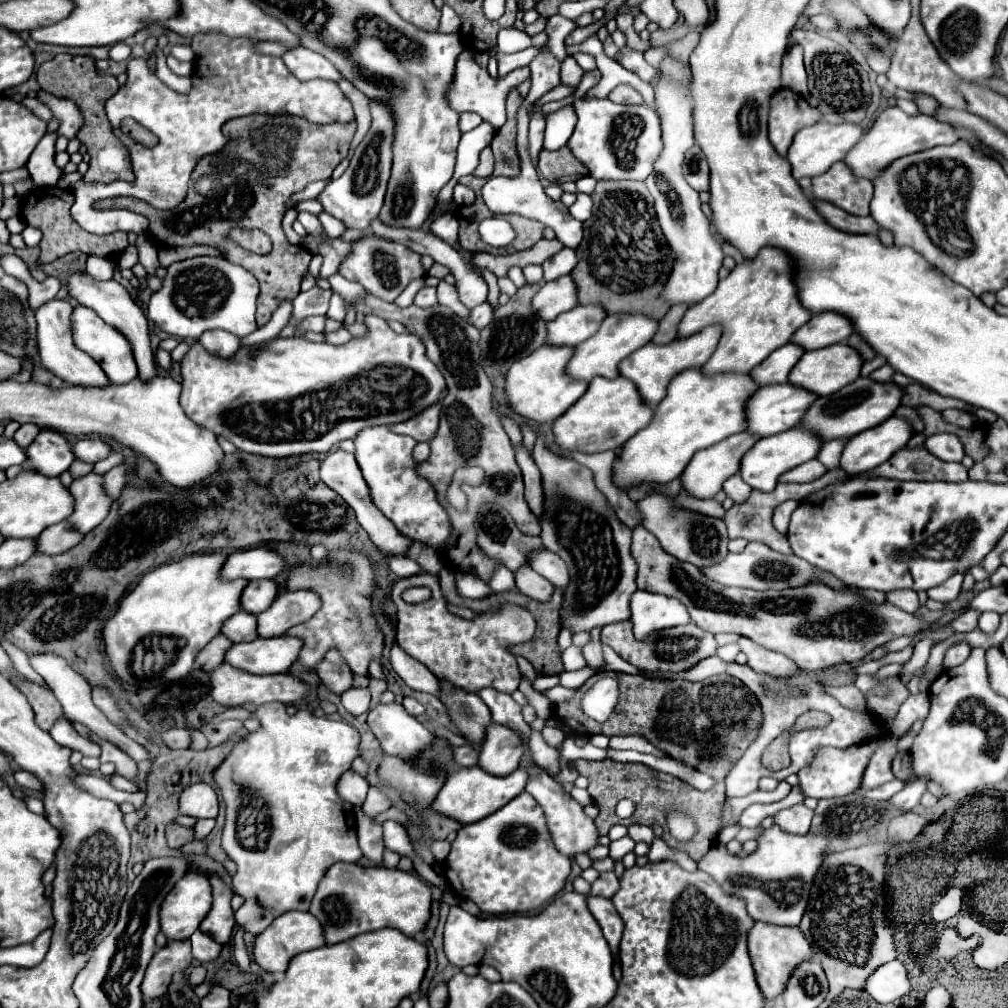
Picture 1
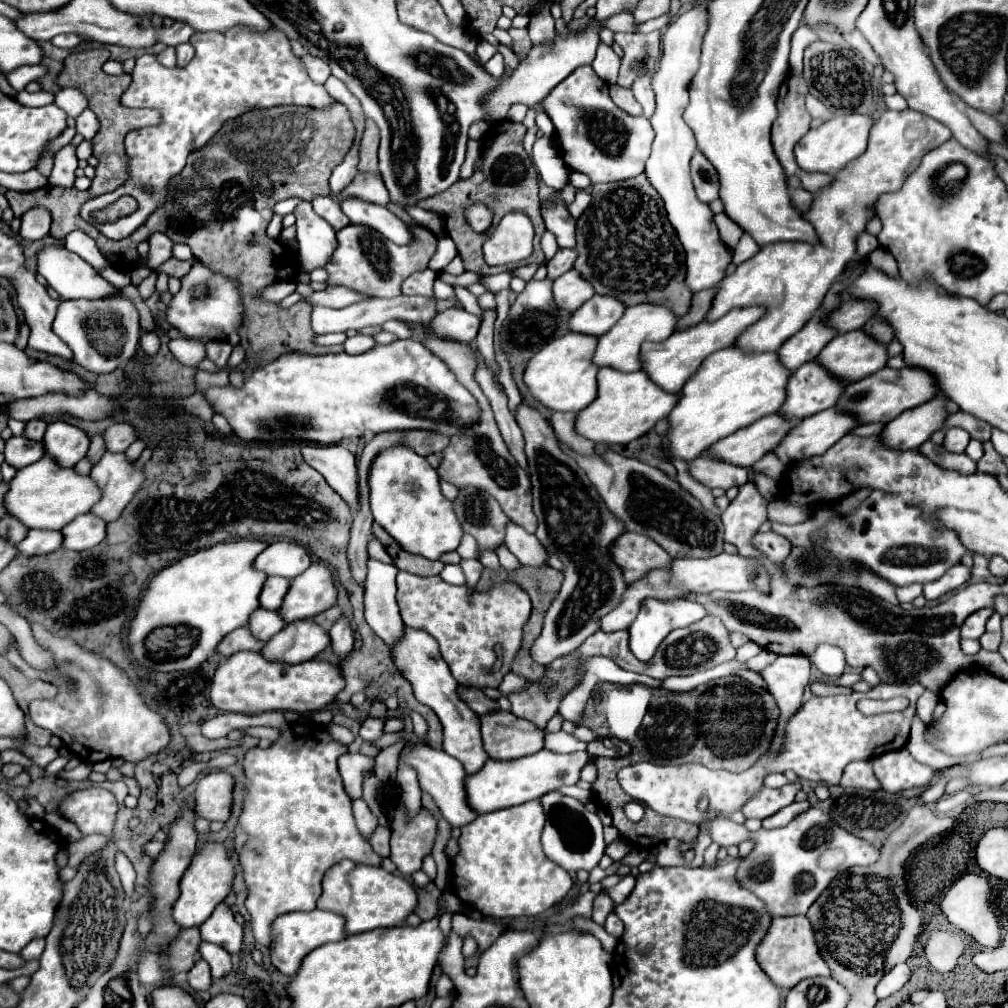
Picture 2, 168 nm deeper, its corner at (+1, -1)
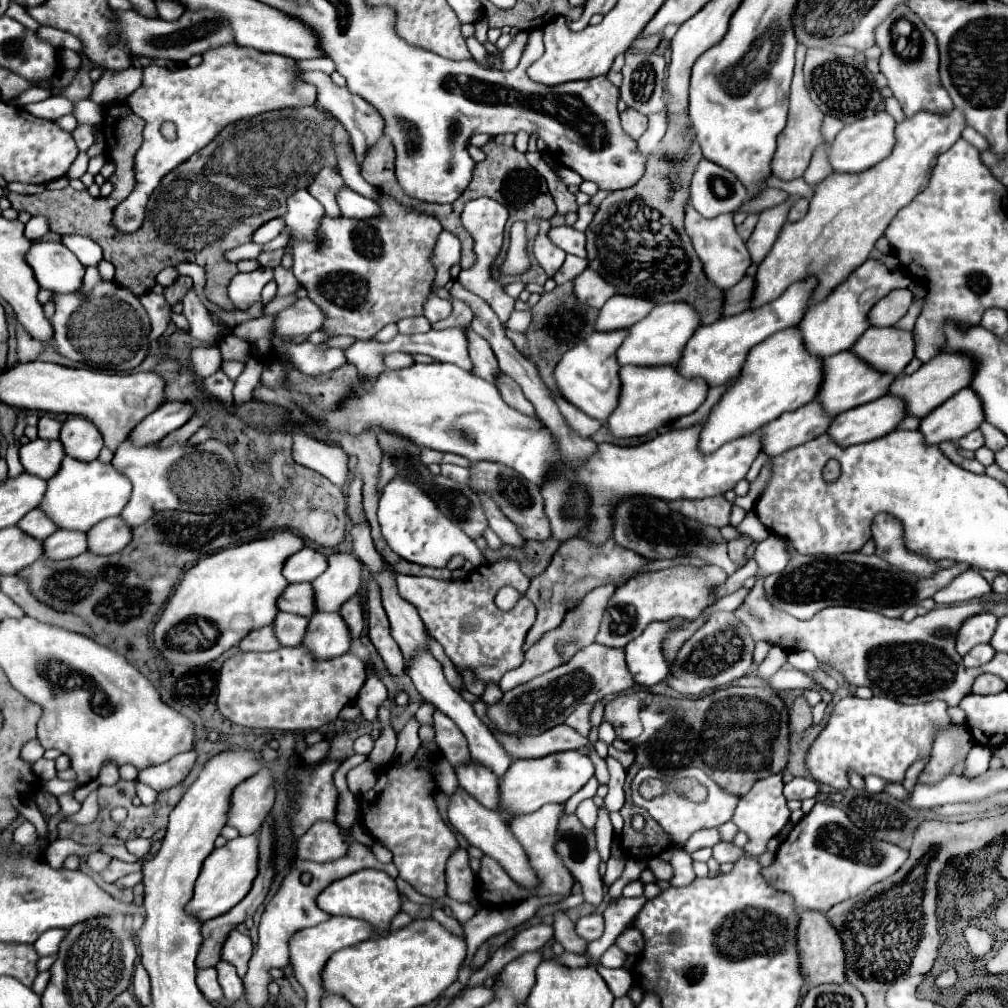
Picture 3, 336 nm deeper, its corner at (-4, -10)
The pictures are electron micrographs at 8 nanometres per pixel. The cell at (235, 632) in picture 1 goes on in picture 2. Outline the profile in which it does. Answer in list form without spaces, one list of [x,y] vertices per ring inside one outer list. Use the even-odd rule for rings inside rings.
[[[258,608],[252,614],[252,620],[248,622],[248,628],[252,630],[252,634],[260,640],[270,640],[274,634],[278,634],[282,628],[286,626],[284,618],[280,616],[280,612],[276,610],[266,610],[266,608]]]

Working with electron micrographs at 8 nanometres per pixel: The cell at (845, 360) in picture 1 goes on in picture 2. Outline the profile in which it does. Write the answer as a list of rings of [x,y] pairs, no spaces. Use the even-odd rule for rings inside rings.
[[[852,330],[828,342],[816,360],[838,380],[856,382],[886,366],[888,346],[864,330]]]

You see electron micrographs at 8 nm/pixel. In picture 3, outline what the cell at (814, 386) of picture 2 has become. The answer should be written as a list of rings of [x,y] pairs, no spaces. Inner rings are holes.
[[[841,351],[823,361],[823,379],[821,379],[819,391],[813,401],[819,403],[827,415],[837,417],[837,413],[849,411],[857,405],[865,405],[869,401],[875,401],[877,397],[883,397],[887,393],[887,387],[893,381],[893,377],[895,375],[885,375],[885,373],[871,369],[861,359],[857,359],[851,351]],[[855,399],[865,399],[865,401],[855,401]]]

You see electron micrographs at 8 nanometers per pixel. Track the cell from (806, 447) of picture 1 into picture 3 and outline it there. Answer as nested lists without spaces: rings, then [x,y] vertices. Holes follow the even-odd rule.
[[[883,395],[877,401],[859,405],[855,409],[837,415],[827,429],[827,435],[837,445],[849,447],[891,433],[903,417],[905,417],[905,407],[901,399]]]

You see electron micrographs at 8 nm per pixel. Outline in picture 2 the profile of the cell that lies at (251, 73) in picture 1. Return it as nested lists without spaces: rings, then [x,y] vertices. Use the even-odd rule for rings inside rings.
[[[232,28],[228,32],[196,32],[190,44],[196,48],[196,54],[184,68],[162,70],[164,66],[154,54],[144,54],[136,60],[132,70],[132,84],[124,92],[122,104],[130,108],[156,108],[162,114],[162,122],[158,126],[128,132],[128,180],[114,192],[92,198],[82,206],[82,218],[112,240],[126,238],[144,224],[144,220],[152,214],[152,208],[160,206],[160,200],[164,200],[168,180],[184,168],[188,154],[202,148],[226,120],[242,116],[254,108],[272,108],[280,104],[324,108],[334,102],[320,84],[310,80],[304,62],[294,56],[290,40],[280,30],[270,30],[266,34],[250,32],[246,28]],[[126,194],[138,200],[138,210],[134,214],[124,216],[114,224],[98,224],[92,220],[94,210],[106,208]]]

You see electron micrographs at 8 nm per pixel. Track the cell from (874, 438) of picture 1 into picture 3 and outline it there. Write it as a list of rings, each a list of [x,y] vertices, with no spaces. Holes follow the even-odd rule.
[[[961,389],[927,417],[921,419],[919,431],[929,445],[957,441],[983,423],[981,401],[971,389]]]

